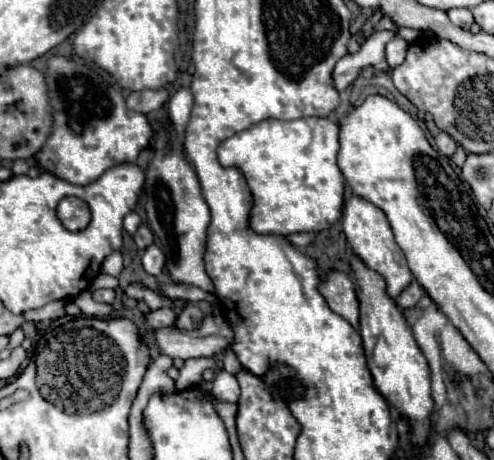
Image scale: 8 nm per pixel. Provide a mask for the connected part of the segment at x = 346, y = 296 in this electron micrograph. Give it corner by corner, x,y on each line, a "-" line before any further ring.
328,271
328,275
318,285
320,295
326,299
330,309
344,317
354,329
358,329
358,299
354,293
354,283
342,271

